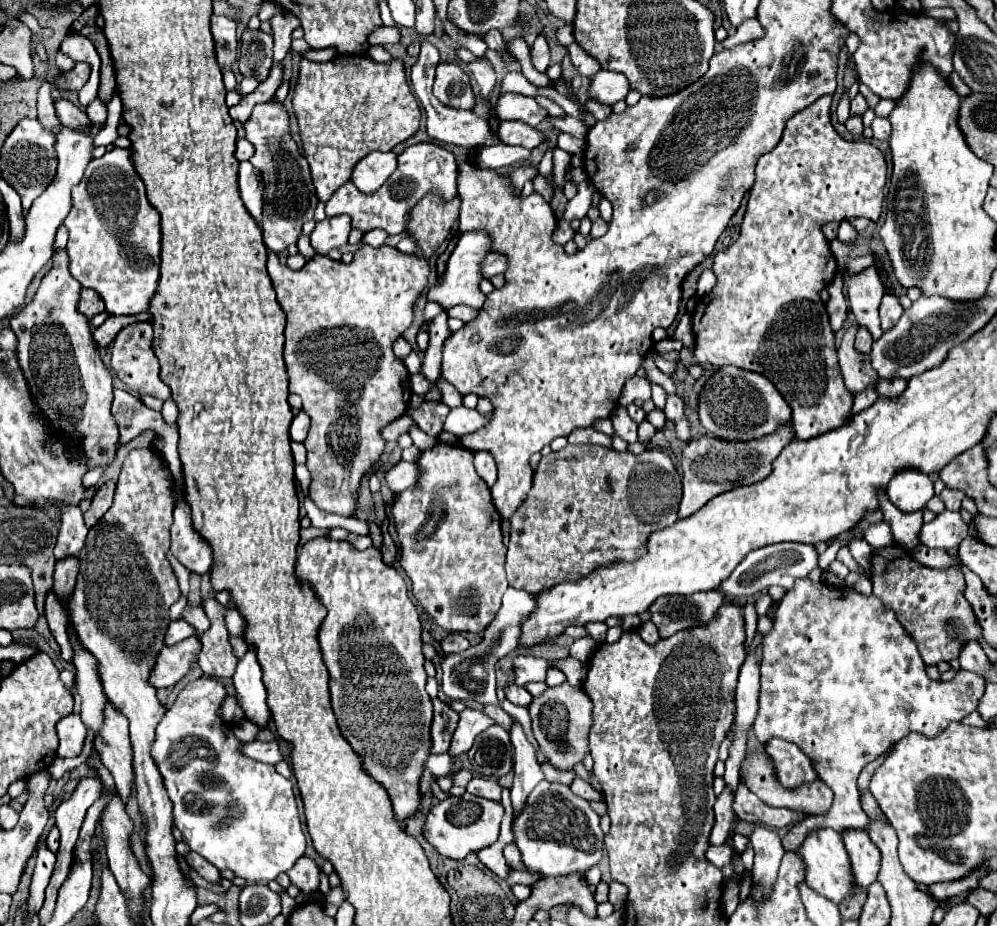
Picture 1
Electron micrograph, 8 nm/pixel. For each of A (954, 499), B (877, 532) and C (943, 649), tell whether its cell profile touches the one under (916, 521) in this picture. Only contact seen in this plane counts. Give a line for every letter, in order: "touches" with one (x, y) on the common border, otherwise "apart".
A: apart
B: touches (890, 530)
C: touches (902, 547)

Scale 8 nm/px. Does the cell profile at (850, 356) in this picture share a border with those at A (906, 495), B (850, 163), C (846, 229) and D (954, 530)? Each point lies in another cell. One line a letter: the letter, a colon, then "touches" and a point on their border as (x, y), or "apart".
A: apart
B: touches (841, 374)
C: apart
D: apart

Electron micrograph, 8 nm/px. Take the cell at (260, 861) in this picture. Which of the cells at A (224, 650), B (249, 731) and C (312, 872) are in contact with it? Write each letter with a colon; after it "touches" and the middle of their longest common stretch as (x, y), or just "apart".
A: touches (211, 676)
B: touches (236, 736)
C: touches (294, 863)

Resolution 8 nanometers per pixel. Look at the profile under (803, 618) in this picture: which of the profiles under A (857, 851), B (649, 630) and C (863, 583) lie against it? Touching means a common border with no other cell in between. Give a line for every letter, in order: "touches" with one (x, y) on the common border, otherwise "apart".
A: touches (854, 828)
B: apart
C: touches (855, 590)

